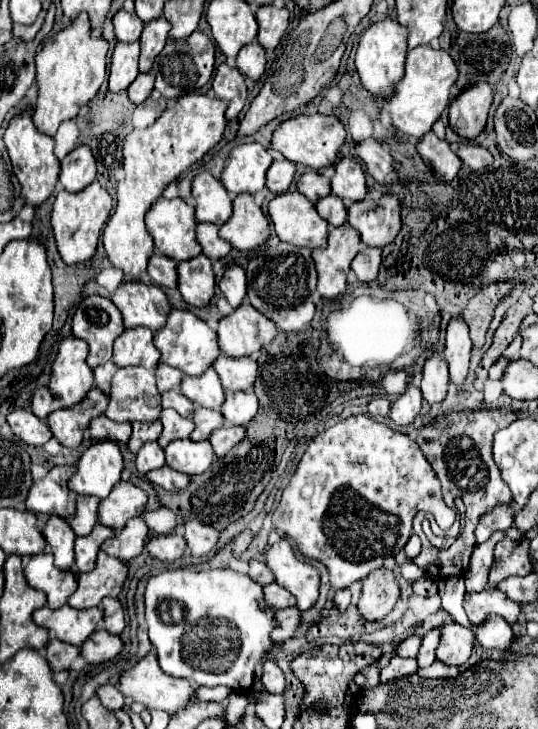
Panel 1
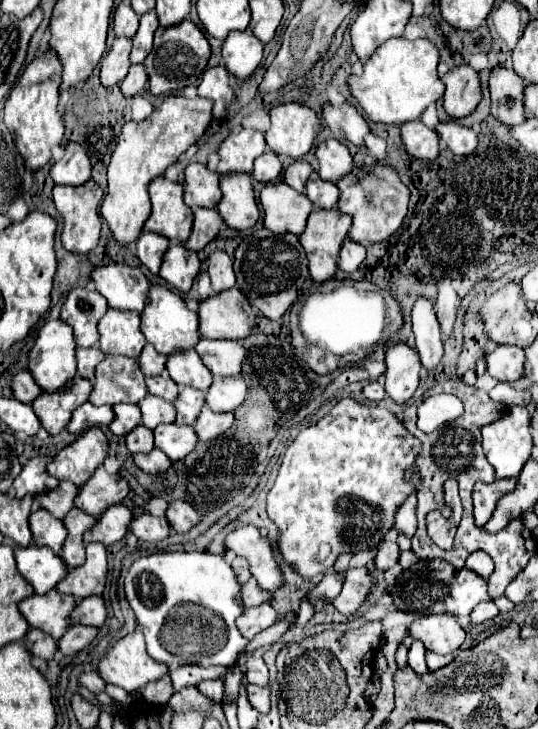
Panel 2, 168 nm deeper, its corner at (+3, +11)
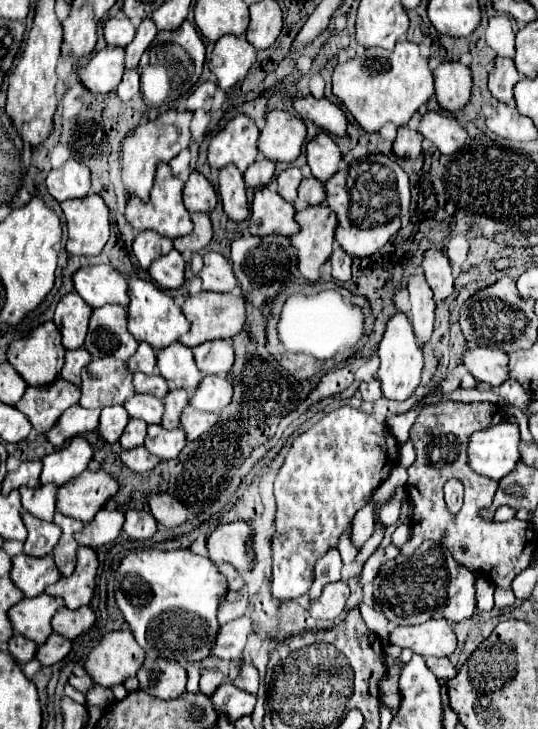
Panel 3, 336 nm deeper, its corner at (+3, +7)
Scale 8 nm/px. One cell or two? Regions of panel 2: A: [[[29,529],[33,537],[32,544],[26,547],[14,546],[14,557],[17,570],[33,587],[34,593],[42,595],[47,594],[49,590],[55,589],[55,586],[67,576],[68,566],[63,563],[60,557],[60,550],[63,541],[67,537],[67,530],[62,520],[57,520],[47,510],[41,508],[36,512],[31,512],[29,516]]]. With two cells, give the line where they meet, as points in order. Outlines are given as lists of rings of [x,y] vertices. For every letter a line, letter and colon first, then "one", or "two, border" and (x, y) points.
A: two, border (32, 543), (49, 547), (59, 555)

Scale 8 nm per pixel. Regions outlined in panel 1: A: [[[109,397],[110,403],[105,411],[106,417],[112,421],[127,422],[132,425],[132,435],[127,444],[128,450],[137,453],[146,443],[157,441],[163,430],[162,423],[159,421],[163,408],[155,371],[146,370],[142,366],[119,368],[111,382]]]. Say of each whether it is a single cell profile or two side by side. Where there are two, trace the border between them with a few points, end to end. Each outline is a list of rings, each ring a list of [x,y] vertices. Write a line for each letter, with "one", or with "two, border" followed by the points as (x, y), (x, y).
A: two, border (158, 421), (134, 421), (131, 424)

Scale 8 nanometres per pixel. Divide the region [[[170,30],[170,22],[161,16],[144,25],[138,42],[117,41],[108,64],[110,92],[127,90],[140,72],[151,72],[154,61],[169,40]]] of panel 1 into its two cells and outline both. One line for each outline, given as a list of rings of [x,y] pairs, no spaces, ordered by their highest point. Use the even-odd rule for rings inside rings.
[[[163,16],[144,25],[140,39],[138,39],[141,49],[139,70],[142,73],[151,72],[154,61],[169,40],[170,30],[170,22]]]
[[[117,42],[108,64],[107,74],[109,90],[112,93],[127,90],[141,72],[139,70],[139,56],[141,52],[139,42]]]

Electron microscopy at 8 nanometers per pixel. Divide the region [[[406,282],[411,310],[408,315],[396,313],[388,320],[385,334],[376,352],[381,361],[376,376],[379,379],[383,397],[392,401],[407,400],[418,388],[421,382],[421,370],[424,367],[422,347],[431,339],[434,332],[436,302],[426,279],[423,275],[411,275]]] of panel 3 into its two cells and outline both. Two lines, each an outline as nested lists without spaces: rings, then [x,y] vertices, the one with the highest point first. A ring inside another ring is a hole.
[[[411,275],[406,282],[411,302],[408,317],[412,322],[416,343],[419,347],[424,347],[434,332],[436,302],[423,275]]]
[[[396,313],[388,320],[385,334],[377,349],[380,368],[376,374],[379,379],[383,397],[388,400],[407,400],[416,391],[421,382],[421,370],[424,365],[422,347],[418,346],[410,317],[404,313]]]

